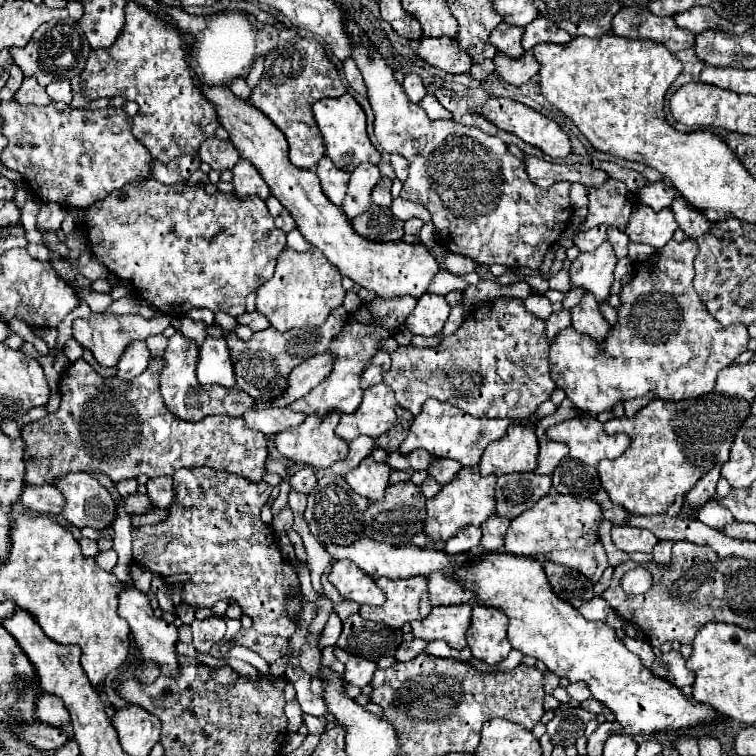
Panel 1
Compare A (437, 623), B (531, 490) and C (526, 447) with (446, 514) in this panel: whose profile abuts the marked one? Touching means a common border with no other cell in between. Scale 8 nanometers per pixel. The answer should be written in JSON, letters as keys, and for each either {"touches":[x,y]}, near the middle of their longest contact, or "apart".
{"A":"apart","B":{"touches":[494,495]},"C":{"touches":[485,475]}}

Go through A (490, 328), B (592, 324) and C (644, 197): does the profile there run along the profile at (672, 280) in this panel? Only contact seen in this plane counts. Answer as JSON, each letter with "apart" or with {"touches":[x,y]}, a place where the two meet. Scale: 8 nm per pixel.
{"A":{"touches":[548,367]},"B":{"touches":[592,338]},"C":"apart"}

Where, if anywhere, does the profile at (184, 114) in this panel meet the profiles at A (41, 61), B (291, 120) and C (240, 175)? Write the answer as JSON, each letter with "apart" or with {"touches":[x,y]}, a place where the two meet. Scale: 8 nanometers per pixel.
{"A":{"touches":[84,64]},"B":"apart","C":"apart"}

